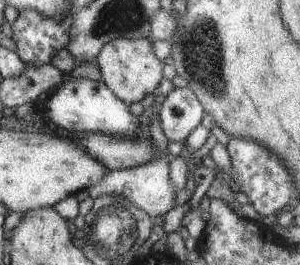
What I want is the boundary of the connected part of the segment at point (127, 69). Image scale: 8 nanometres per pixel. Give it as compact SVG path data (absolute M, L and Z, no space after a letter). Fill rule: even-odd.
M114 38L102 47L98 57L101 82L118 98L129 105L142 101L146 95L154 93L164 79L160 61L152 50L150 38Z

